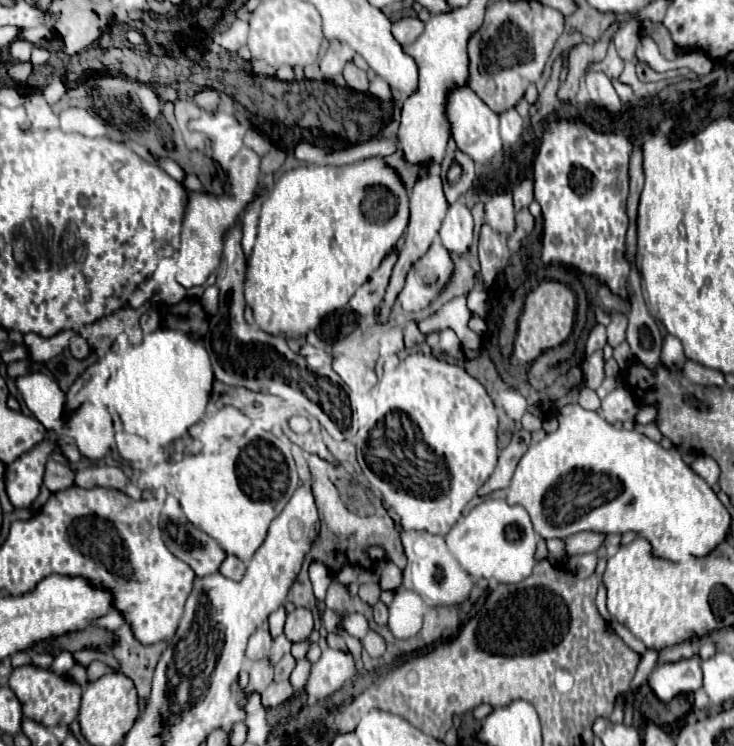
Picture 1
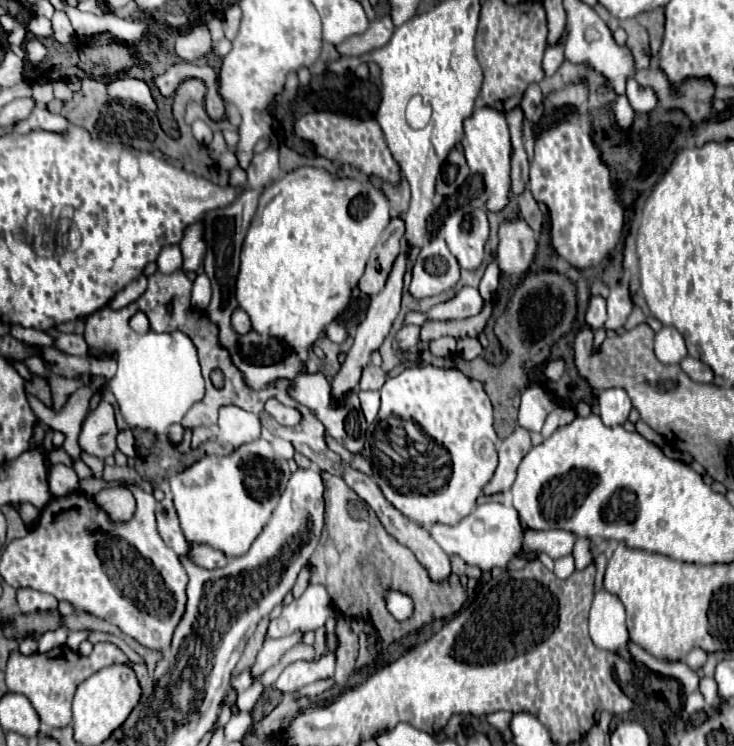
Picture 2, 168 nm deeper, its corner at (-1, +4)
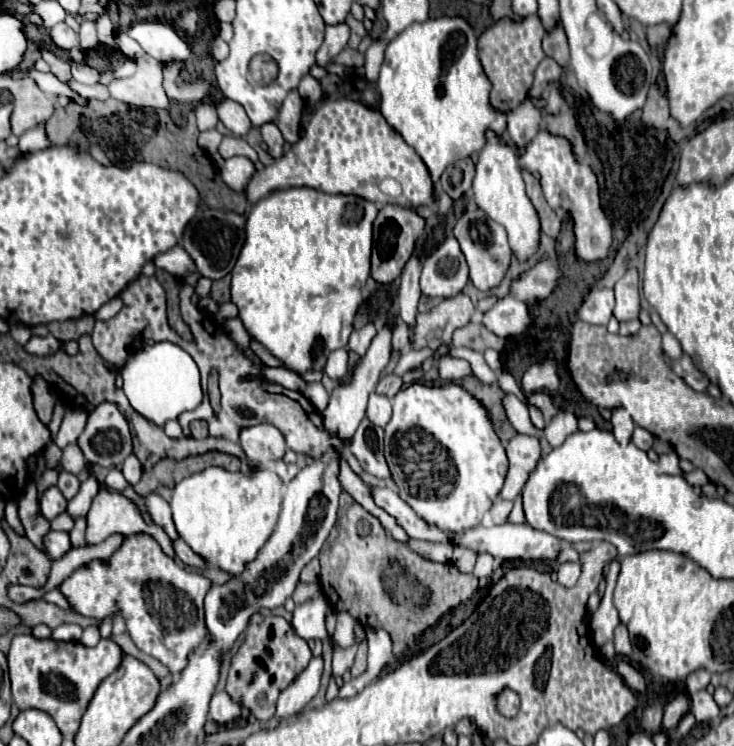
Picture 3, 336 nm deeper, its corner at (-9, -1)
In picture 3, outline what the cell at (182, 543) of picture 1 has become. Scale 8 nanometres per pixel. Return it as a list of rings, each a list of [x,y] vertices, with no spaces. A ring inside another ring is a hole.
[[[151,493],[151,495],[147,495],[147,509],[149,509],[149,513],[151,513],[153,523],[157,523],[159,527],[163,527],[163,531],[175,541],[175,537],[179,537],[179,533],[177,533],[177,529],[175,529],[175,525],[173,525],[169,503],[167,503],[163,497]]]

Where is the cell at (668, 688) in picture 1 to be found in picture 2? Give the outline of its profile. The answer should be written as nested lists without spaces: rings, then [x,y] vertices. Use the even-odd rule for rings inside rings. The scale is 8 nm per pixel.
[[[701,678],[701,694],[705,696],[705,702],[715,702],[717,700],[717,682],[713,678]]]

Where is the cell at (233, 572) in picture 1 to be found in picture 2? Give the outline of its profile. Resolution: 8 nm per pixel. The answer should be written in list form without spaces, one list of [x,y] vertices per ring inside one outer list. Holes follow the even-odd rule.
[[[191,544],[189,548],[189,558],[199,566],[199,568],[221,568],[227,564],[227,556],[223,556],[223,552],[205,546],[205,544]]]

